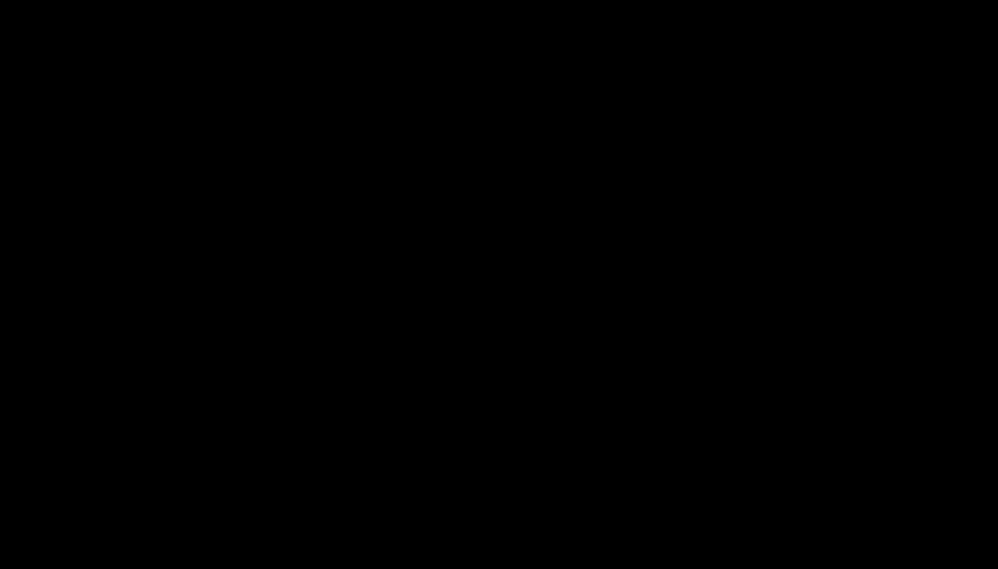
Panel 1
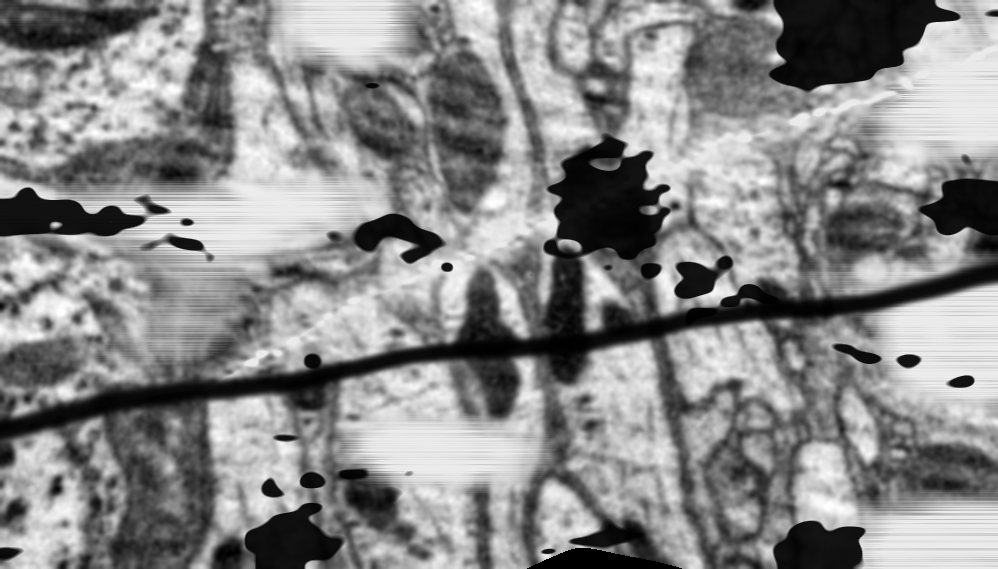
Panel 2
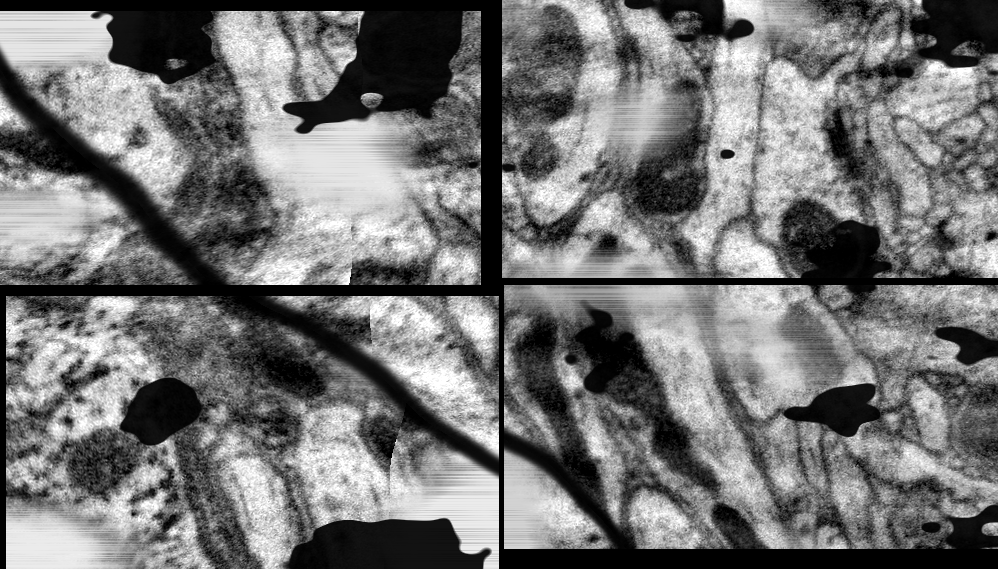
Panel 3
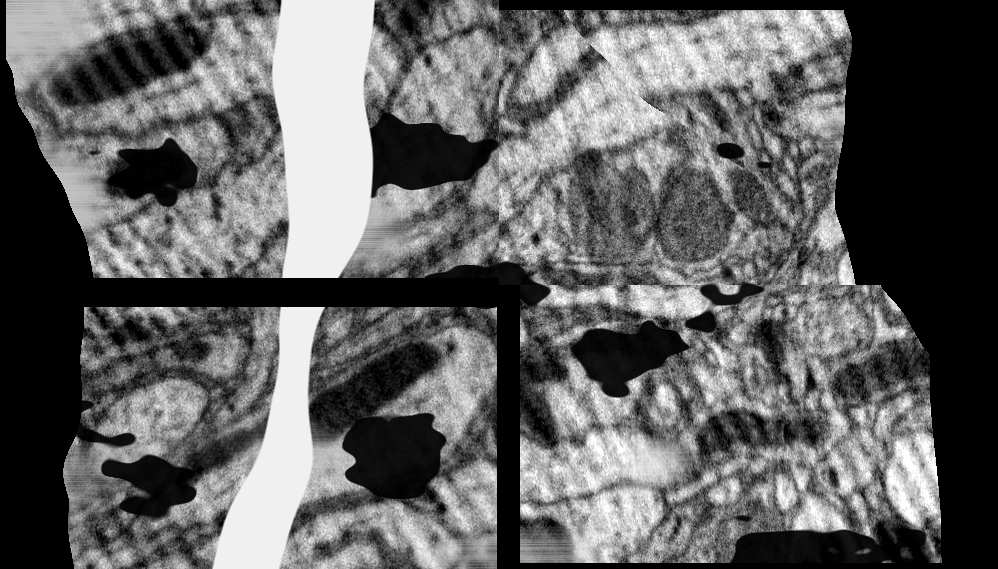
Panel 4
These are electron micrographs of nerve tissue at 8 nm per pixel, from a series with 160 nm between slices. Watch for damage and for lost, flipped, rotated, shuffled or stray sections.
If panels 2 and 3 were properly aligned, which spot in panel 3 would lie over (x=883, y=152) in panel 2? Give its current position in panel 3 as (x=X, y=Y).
(x=925, y=69)

